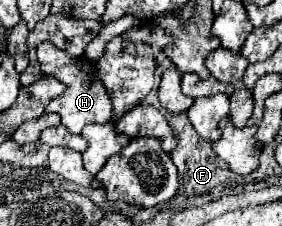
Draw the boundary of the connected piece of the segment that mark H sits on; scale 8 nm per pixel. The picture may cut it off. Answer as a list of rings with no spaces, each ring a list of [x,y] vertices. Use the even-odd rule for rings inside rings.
[[[46,41],[38,47],[38,61],[44,69],[44,77],[58,79],[66,85],[64,93],[50,101],[46,113],[58,113],[62,117],[62,125],[68,127],[72,133],[82,133],[84,125],[88,123],[108,123],[112,119],[112,99],[108,97],[104,83],[96,75],[96,65],[90,59],[68,57],[64,49],[56,49],[56,45]]]

